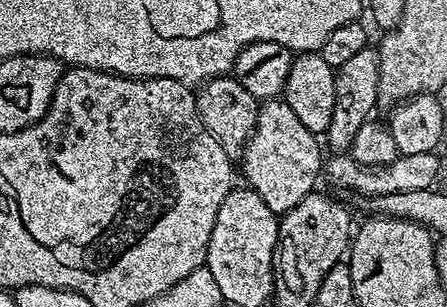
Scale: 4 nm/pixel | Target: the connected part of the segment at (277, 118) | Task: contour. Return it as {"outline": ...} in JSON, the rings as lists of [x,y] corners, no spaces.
{"outline":[[[268,100],[260,106],[256,117],[256,128],[251,138],[244,143],[244,174],[248,177],[247,185],[270,207],[270,212],[282,216],[294,208],[294,204],[302,204],[307,194],[317,189],[316,181],[322,178],[322,142],[317,135],[310,132],[294,116],[290,104],[282,100]]]}

